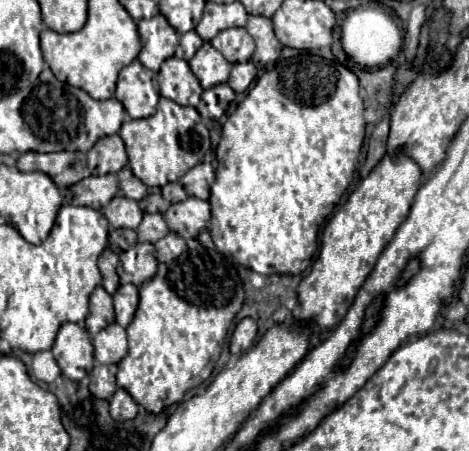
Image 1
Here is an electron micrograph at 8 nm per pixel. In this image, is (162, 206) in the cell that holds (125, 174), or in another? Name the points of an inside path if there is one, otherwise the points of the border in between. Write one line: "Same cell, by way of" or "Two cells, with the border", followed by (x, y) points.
Two cells, with the border (138, 202), (140, 200), (143, 200), (151, 191)

